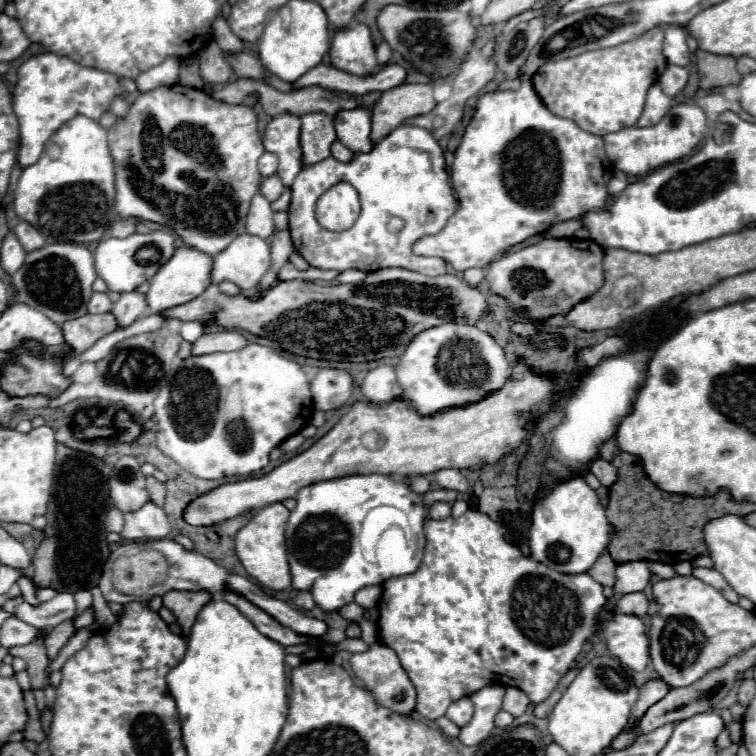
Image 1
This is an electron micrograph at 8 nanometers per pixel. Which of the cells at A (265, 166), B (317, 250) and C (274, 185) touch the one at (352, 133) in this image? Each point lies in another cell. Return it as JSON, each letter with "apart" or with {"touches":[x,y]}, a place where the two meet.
{"A":"apart","B":{"touches":[368,151]},"C":"apart"}

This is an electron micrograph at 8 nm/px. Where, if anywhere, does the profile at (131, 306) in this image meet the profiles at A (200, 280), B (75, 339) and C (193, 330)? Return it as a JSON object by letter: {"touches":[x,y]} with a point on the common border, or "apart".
{"A":{"touches":[146,301]},"B":{"touches":[114,318]},"C":"apart"}

